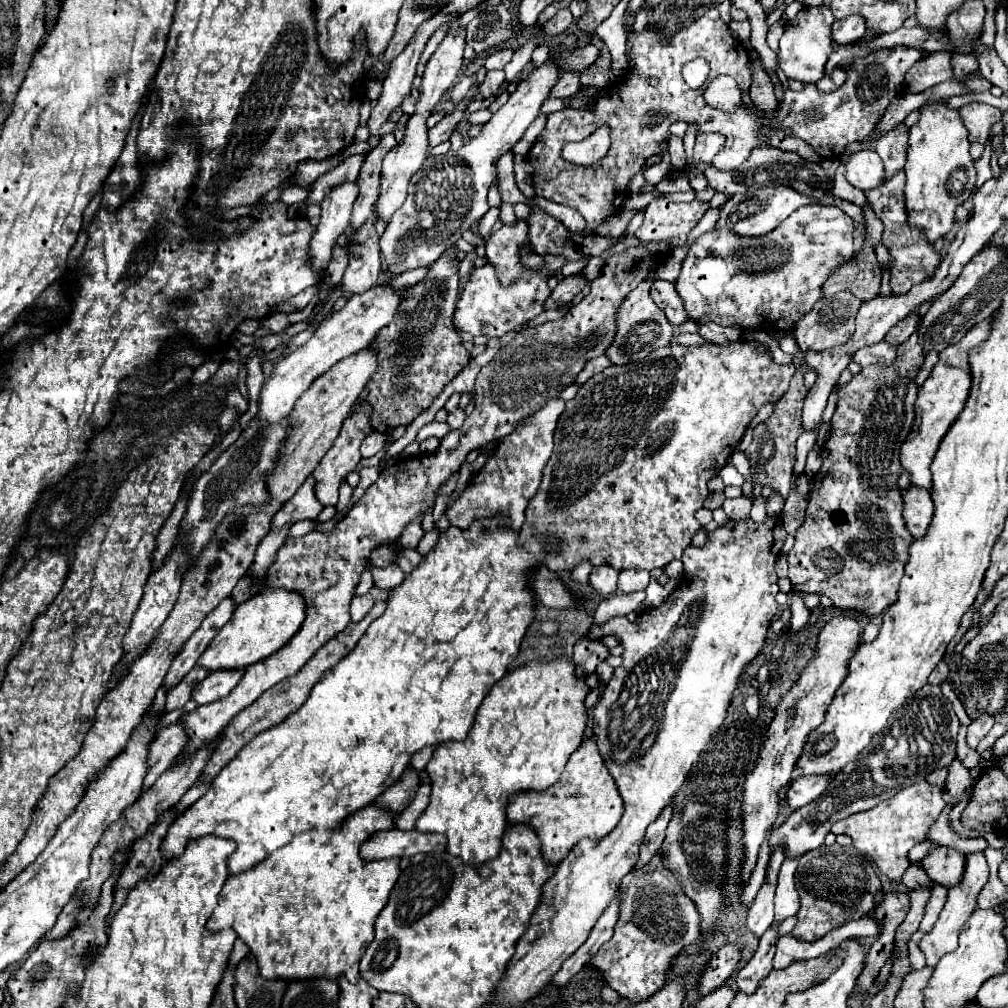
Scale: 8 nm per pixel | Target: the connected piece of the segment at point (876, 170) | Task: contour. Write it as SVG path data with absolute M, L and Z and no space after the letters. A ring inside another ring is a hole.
M857 151L845 159L845 177L851 185L867 191L881 185L883 161L875 151Z

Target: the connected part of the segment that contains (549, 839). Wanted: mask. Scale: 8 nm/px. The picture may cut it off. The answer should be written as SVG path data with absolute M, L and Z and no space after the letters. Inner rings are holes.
M593 739L583 741L583 745L571 755L561 781L543 791L517 793L507 805L509 825L533 827L541 841L541 853L549 865L561 863L581 839L599 841L607 837L619 823L621 815L623 801L611 781L611 775L607 773L607 767L603 765L603 759L599 757Z

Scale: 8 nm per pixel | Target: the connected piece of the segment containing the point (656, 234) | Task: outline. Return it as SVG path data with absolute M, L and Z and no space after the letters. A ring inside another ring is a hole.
M653 199L645 207L645 219L635 233L641 241L663 241L669 239L673 245L687 241L687 233L707 211L705 201L671 203L667 199Z

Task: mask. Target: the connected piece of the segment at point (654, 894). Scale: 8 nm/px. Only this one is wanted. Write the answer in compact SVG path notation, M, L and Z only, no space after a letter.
M653 857L643 869L631 871L621 881L621 917L615 925L615 935L597 951L597 955L589 961L599 971L605 983L609 983L617 993L631 1001L641 1001L653 995L665 983L665 973L669 971L669 961L681 953L681 949L693 943L699 937L699 913L695 903L683 893L677 879L663 867L661 857Z

